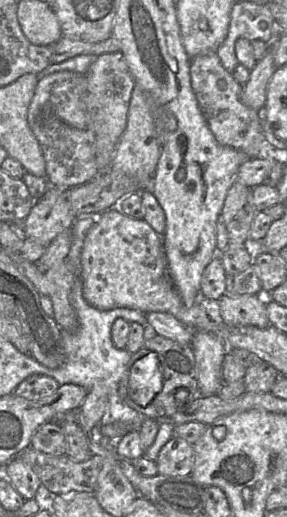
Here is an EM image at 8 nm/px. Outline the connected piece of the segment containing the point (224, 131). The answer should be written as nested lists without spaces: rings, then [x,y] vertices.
[[[217,52],[190,59],[190,79],[207,125],[221,145],[240,150],[250,158],[268,156],[263,129],[263,109],[256,111],[242,102],[243,85],[223,67]]]

